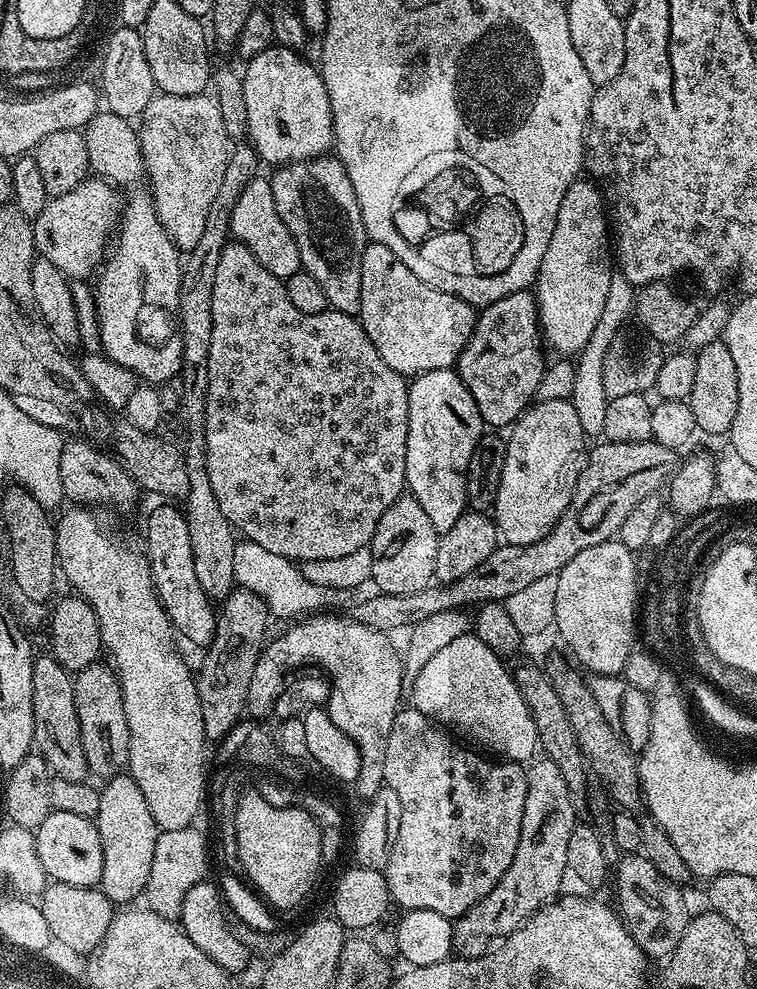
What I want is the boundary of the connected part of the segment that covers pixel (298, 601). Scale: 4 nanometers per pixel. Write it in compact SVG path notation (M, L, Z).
M251 542L245 543L245 545L245 548L243 545L238 546L234 550L235 583L239 585L239 587L258 594L258 598L262 598L266 602L269 613L271 613L273 617L296 616L292 618L304 618L309 614L319 613L321 610L344 610L358 602L366 602L368 600L369 593L365 591L364 588L330 590L330 586L314 586L314 582L307 581L307 579L303 577L300 568L293 563L293 561L287 560L282 554L274 554L271 550L265 550L263 546L258 546Z

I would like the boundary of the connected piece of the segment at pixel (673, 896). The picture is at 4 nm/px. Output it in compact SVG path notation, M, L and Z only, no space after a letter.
M624 854L619 857L620 866L615 867L616 898L618 911L625 924L628 925L628 933L634 938L634 942L644 951L649 958L661 956L667 958L682 942L682 934L686 934L686 926L690 919L688 904L684 901L681 885L670 882L670 878L664 877L643 854Z

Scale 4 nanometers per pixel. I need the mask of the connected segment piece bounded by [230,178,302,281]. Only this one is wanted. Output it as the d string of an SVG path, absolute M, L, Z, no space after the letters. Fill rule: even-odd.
M262 179L252 180L235 203L230 232L239 243L245 244L251 250L254 258L258 258L258 262L262 262L262 266L266 266L270 274L285 281L292 272L301 271L300 251L290 230L286 230L286 222L278 218L278 206L274 206L271 183Z

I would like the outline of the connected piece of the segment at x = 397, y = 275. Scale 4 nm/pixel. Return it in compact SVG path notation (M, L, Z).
M365 244L358 319L390 370L415 378L430 370L452 368L472 336L477 315L477 309L462 298L422 282L394 250L386 250L381 244Z

